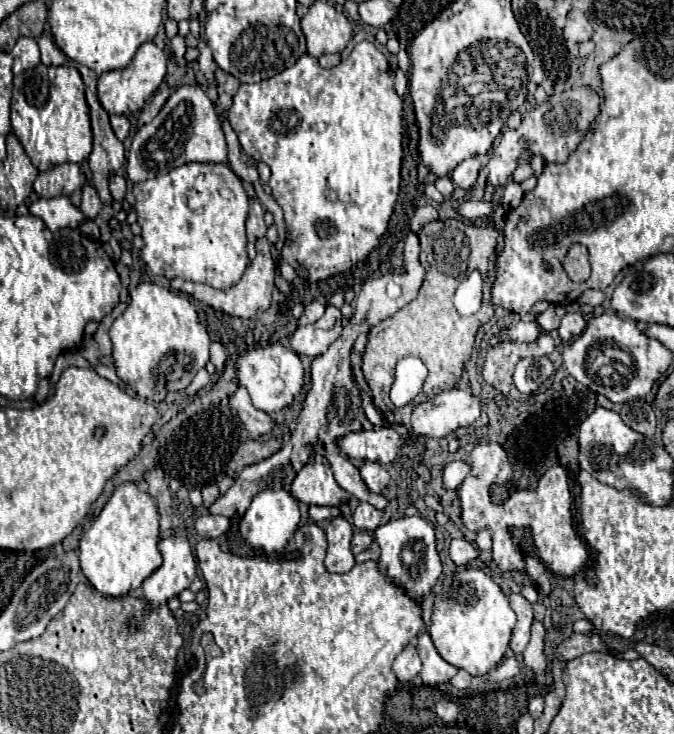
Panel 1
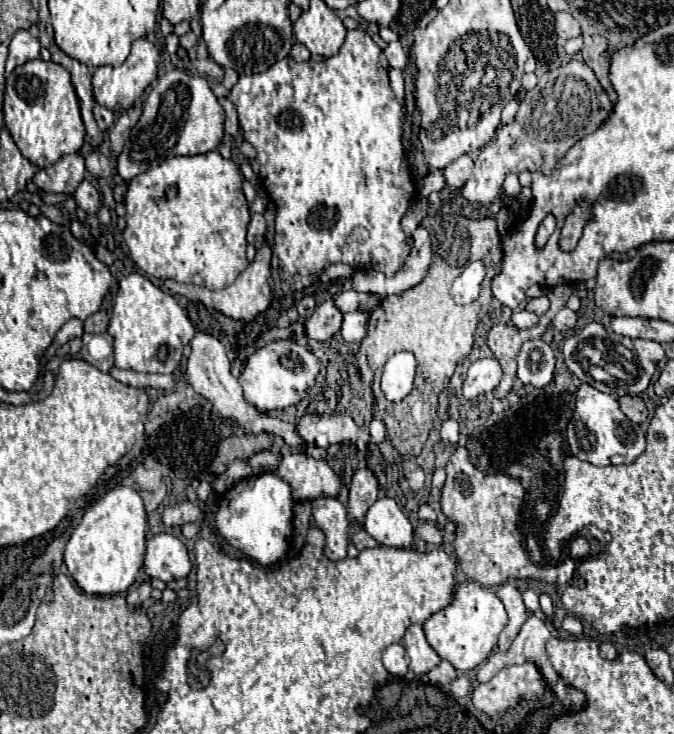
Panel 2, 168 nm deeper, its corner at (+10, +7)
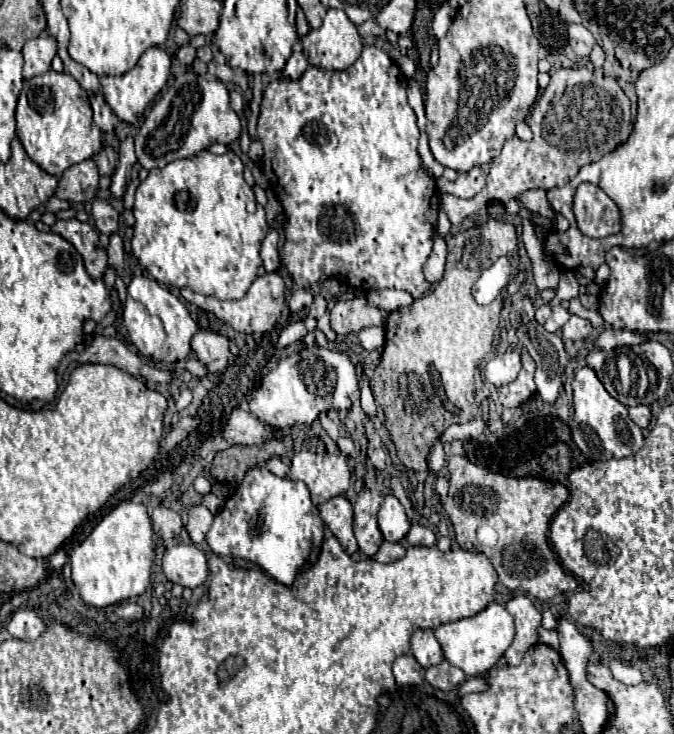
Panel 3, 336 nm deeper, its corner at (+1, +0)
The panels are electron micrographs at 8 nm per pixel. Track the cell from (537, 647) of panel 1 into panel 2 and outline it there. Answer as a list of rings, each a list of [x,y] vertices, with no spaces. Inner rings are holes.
[[[530,615],[526,619],[526,623],[522,625],[518,637],[512,641],[510,649],[496,651],[494,655],[488,657],[486,665],[480,665],[478,675],[476,675],[478,683],[490,681],[506,665],[522,665],[522,661],[534,661],[534,665],[538,665],[538,669],[542,669],[542,677],[546,677],[546,685],[550,689],[554,689],[554,681],[558,681],[558,673],[554,671],[554,667],[550,665],[550,661],[546,657],[544,645],[548,639],[550,639],[550,631],[544,625],[544,621]]]

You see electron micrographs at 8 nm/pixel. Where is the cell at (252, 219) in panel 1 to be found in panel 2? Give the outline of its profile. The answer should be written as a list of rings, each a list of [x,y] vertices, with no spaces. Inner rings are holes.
[[[252,213],[252,219],[250,219],[250,225],[248,225],[248,233],[246,233],[248,243],[254,245],[256,237],[260,237],[264,233],[266,233],[266,221],[264,221],[264,217],[258,215],[258,213]]]

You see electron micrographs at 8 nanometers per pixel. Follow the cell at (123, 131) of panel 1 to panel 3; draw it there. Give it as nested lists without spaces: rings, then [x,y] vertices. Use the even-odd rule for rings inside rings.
[[[103,94],[91,96],[91,108],[93,108],[93,120],[95,120],[95,124],[97,124],[103,132],[113,132],[119,120],[117,120],[117,116],[111,112],[111,108],[107,106]]]

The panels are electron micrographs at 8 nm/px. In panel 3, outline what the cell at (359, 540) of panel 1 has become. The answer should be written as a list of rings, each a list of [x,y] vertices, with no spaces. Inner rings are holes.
[[[383,542],[375,560],[377,562],[395,562],[405,556],[405,546],[399,542]]]

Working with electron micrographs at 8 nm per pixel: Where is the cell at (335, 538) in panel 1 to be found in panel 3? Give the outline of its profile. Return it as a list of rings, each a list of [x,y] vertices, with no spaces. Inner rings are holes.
[[[335,496],[319,506],[325,526],[335,534],[347,554],[357,552],[357,540],[353,536],[353,506],[345,496]]]

